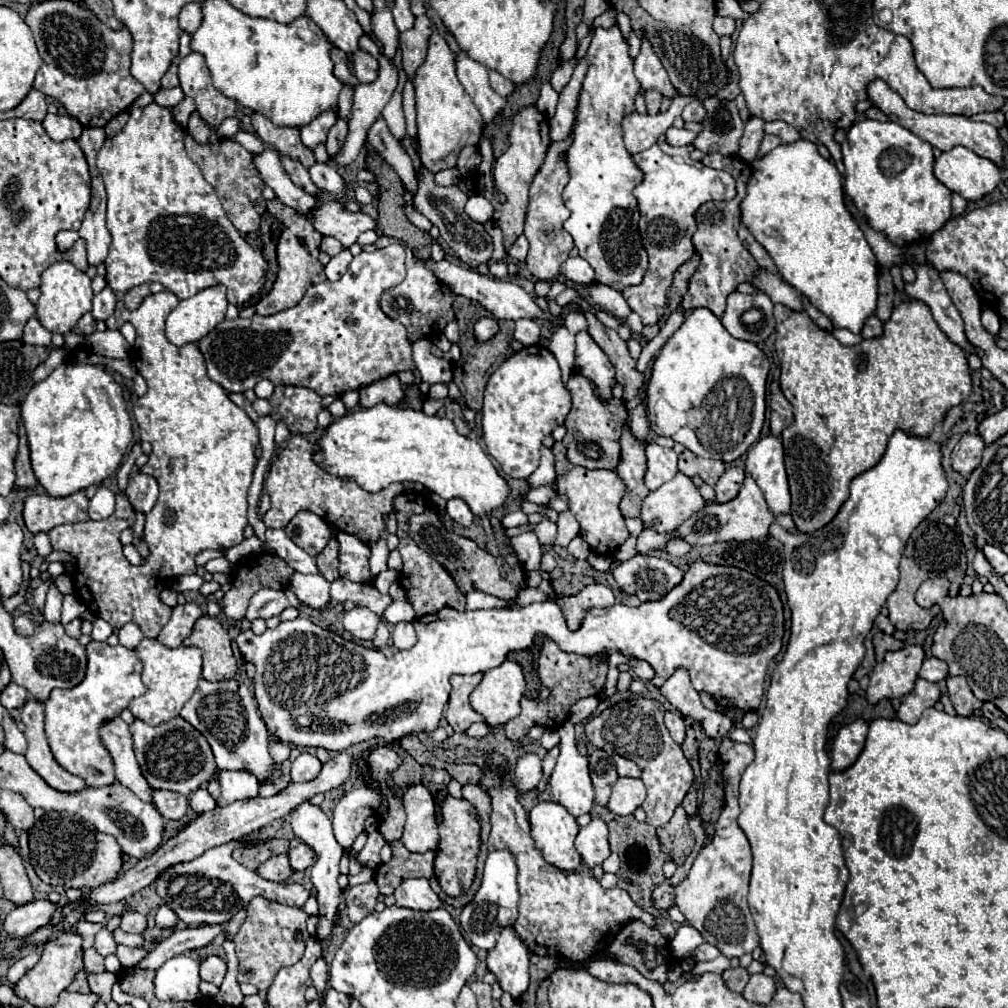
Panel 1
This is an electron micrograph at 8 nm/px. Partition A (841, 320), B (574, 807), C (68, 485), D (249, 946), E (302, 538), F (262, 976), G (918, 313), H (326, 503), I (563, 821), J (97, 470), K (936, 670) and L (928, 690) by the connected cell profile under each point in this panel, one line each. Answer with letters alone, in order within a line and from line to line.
A
B
C J
D F
E
G
H
I
K
L

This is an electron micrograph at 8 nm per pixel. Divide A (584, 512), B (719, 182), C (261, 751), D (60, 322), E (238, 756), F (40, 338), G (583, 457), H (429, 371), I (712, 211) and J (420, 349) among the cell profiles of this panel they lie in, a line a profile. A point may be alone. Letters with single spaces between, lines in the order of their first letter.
A
B
C E
D
F
G
H J
I

